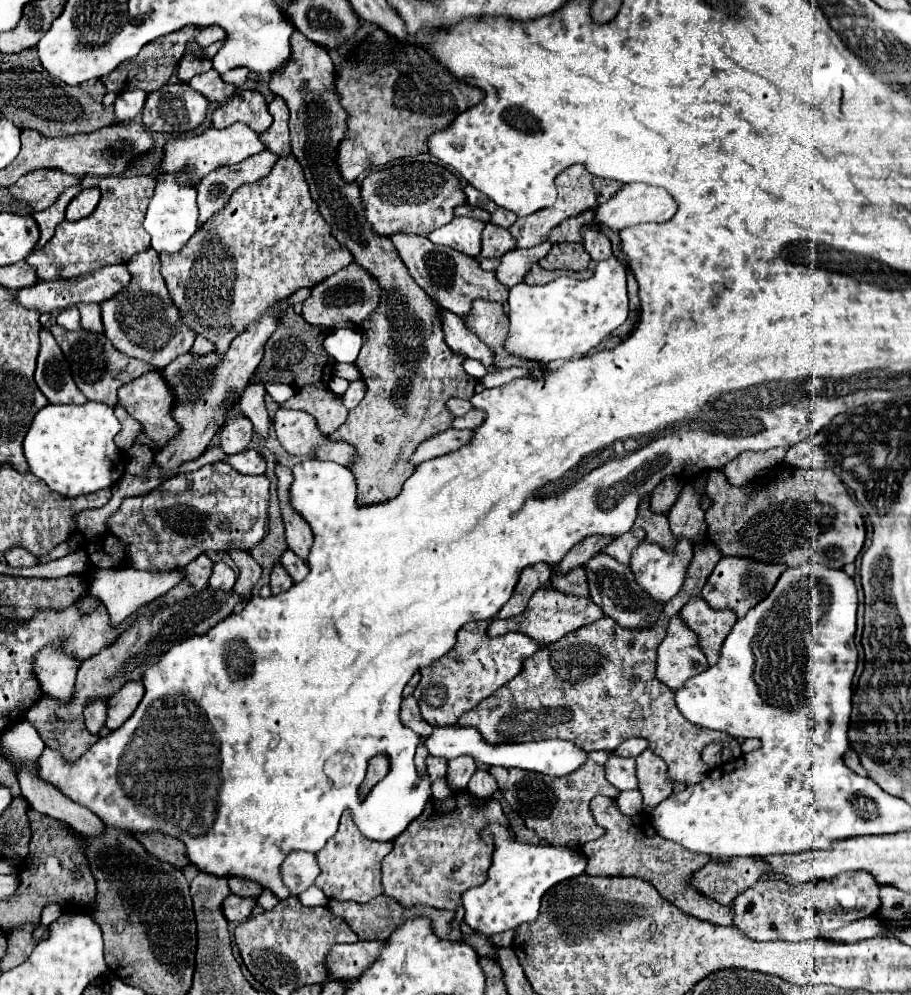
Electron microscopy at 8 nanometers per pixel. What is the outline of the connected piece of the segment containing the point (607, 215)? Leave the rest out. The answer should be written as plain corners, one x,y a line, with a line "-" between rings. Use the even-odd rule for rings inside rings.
625,184
611,200
595,208
595,220
613,232
619,232
621,228
635,226
641,222
665,222
677,212
675,200
665,192
663,188
657,186
647,186
647,184

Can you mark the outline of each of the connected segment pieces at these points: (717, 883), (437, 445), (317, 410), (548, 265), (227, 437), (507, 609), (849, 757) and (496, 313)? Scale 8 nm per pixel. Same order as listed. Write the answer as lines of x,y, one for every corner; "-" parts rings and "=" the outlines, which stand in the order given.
713,858
705,868
695,872
691,884
705,896
729,904
741,890
755,884
767,868
769,864
763,858
=
445,430
445,432
439,432
437,436
431,436
427,440
423,440
417,450
413,452
413,456
409,458
409,462
413,466
419,466
421,462
429,460
429,458
437,458
437,456
443,456
447,452
453,452
453,450
459,450
467,440
469,440
471,432
469,430
=
317,386
301,388
293,398
289,398
289,402
281,406
309,412
325,434
333,434
349,414
339,396
333,396
333,392
=
561,242
561,244
555,244
553,250
549,252
549,256
539,260
539,264
545,270
573,270
573,272
587,270
589,262
591,262
591,258
585,252
581,242
=
235,392
227,394
223,404
223,424
219,428
219,446
225,454
243,452
253,438
253,424
235,410
=
535,564
535,566
525,568
525,572
521,572
521,576
519,576
519,582
515,586
511,600
501,608
501,612
497,616
499,618
513,618
513,616
521,614
527,608
527,602
533,596
533,592
543,588
549,582
549,578
551,578
549,564
=
849,750
849,752
845,754
844,758
845,758
845,764
847,764
847,767
850,768
853,772
864,777
868,776
867,771
862,766
855,751
=
475,300
473,312
469,316
465,316
465,324
469,326
469,330
473,334
479,336
481,342
485,342
495,352
495,366
497,368
527,366
527,368
533,368
533,376
541,374
535,368
537,364
527,364
525,360
517,360
503,350
503,342
509,332
509,320
507,320
501,304
493,304
489,300

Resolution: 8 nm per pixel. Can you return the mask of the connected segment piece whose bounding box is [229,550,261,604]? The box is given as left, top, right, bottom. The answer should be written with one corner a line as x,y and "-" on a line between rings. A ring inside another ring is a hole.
231,550
229,554
231,554
235,566
239,568
239,578
237,578
235,586
233,586
233,592
237,596
243,596
241,600
243,600
243,604
247,604
249,598
253,596
253,588
255,588
259,576
261,576
261,566
251,558
249,552

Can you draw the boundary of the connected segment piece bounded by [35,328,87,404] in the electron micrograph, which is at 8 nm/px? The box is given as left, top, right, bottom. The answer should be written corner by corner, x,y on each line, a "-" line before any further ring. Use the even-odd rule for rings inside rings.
41,328
41,350
35,382
51,404
85,404
87,398
75,386
69,364
47,328

